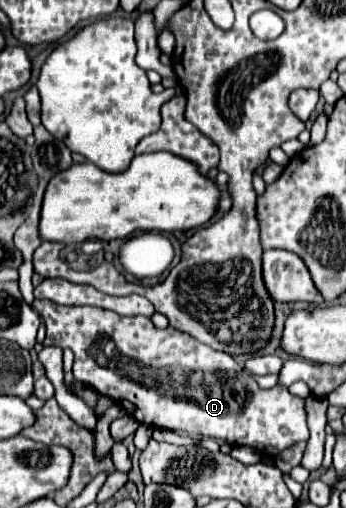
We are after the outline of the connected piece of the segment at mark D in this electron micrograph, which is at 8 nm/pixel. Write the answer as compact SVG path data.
M36 299L32 305L44 319L46 323L46 339L54 339L52 343L58 347L70 347L74 351L74 379L86 385L92 385L100 395L106 395L110 399L114 399L120 407L126 409L128 415L132 415L138 423L142 425L152 425L152 427L160 427L160 429L170 429L170 431L184 431L184 433L196 433L200 437L212 437L212 439L220 439L220 441L228 441L230 445L248 445L256 451L260 451L264 457L278 457L284 449L292 447L296 441L308 441L308 425L306 425L306 407L304 407L304 399L298 395L292 395L288 391L288 387L284 385L276 385L272 389L260 389L256 379L242 369L242 365L228 353L220 353L200 341L196 341L192 335L184 333L184 331L176 331L172 327L166 329L156 329L156 325L152 325L152 321L148 317L120 317L112 311L100 309L100 307L66 307L66 305L58 305L52 303L48 299Z

